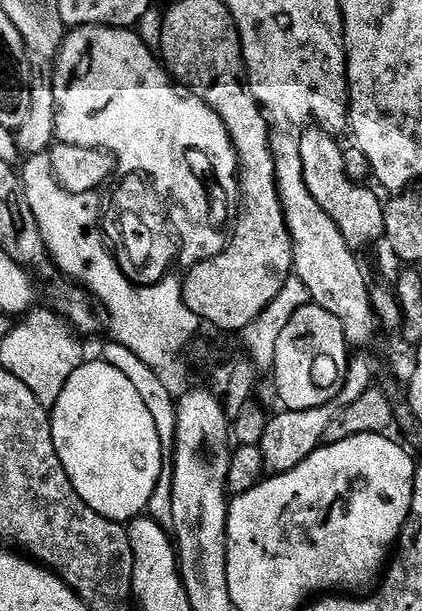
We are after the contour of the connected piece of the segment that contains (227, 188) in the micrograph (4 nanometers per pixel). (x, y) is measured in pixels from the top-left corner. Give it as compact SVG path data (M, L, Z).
M78 26L66 33L65 42L61 45L61 52L57 55L55 65L51 70L51 75L53 74L51 93L57 107L57 115L55 116L56 141L58 143L66 142L72 146L87 148L88 150L107 150L110 154L119 156L122 171L141 172L152 176L155 180L156 190L165 198L163 200L166 211L170 222L174 226L174 231L181 241L182 253L191 255L194 261L211 259L215 255L221 254L229 245L240 217L239 159L237 150L233 146L233 138L227 132L227 128L220 116L203 100L199 100L194 94L186 93L184 89L178 88L169 71L159 61L158 55L154 51L152 54L149 51L148 44L139 35L133 33L137 32L129 28L114 28L111 26Z

